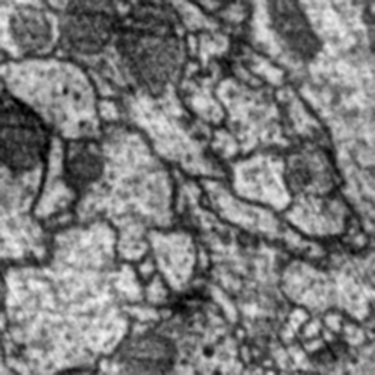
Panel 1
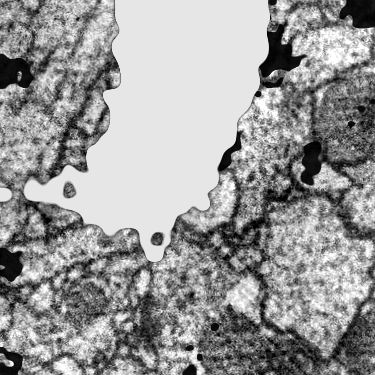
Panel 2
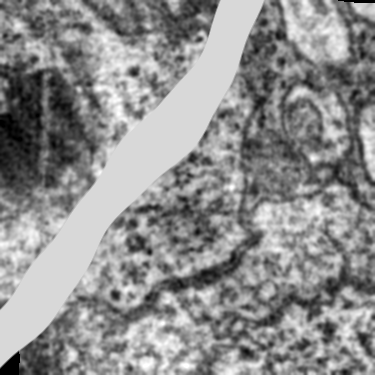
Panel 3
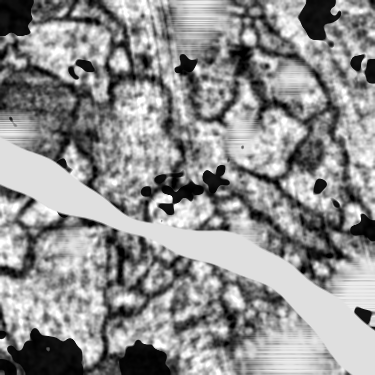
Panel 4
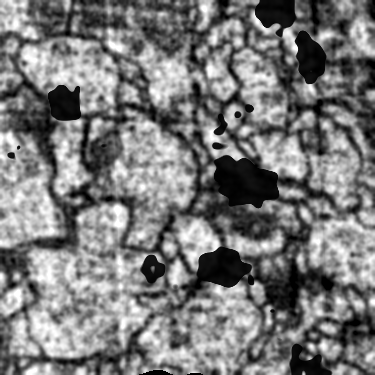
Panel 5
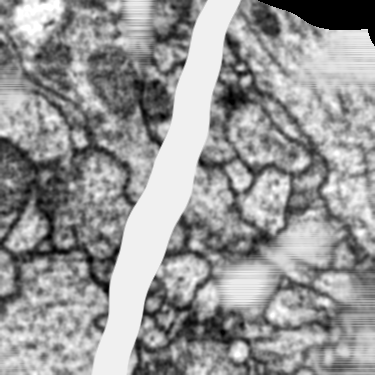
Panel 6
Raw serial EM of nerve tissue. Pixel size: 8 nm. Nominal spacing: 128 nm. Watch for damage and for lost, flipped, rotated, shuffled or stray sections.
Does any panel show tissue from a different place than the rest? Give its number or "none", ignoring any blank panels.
3

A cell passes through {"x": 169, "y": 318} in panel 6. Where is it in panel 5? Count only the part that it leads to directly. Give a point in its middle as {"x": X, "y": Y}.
{"x": 179, "y": 277}

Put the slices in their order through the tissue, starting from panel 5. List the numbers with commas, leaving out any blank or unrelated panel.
5, 1, 6, 4, 2

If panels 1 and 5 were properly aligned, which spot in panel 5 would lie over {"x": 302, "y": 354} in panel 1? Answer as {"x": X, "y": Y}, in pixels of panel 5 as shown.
{"x": 325, "y": 320}

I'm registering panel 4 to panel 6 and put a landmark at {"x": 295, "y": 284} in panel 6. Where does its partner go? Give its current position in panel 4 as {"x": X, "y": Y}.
{"x": 303, "y": 241}

